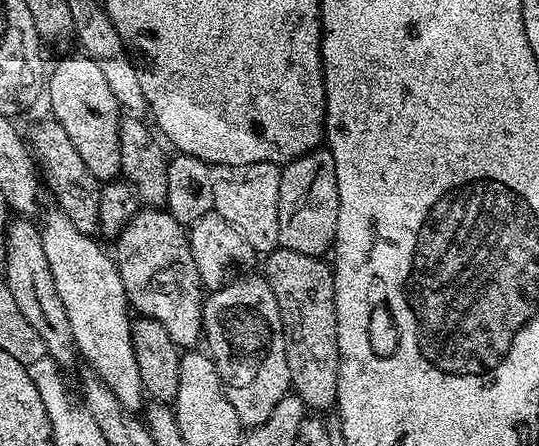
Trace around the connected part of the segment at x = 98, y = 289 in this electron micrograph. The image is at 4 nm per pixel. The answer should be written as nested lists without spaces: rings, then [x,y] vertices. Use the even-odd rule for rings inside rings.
[[[58,210],[45,212],[42,213],[43,222],[41,220],[45,258],[49,258],[49,270],[53,273],[53,282],[57,285],[61,303],[65,305],[65,315],[69,318],[78,351],[82,358],[84,356],[91,363],[90,371],[102,378],[105,386],[113,390],[113,394],[117,394],[117,402],[121,402],[126,408],[138,409],[138,404],[144,403],[145,393],[141,382],[141,370],[137,370],[137,354],[133,354],[131,337],[133,316],[129,311],[125,286],[121,286],[119,268],[108,253],[107,256],[103,253],[102,246],[98,244],[100,241],[94,235],[77,230],[77,226],[73,226],[73,222],[67,220],[64,212]]]

